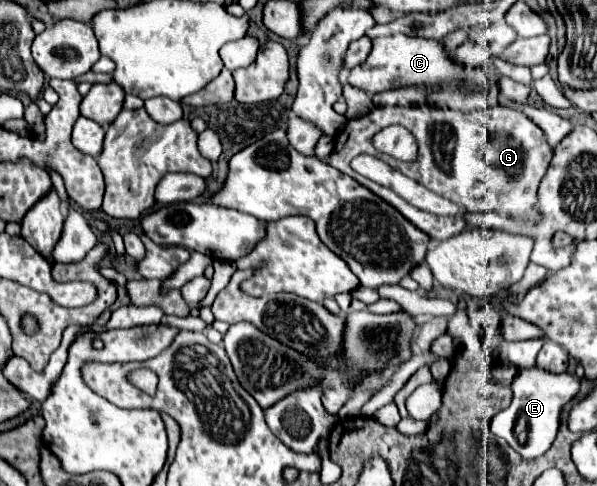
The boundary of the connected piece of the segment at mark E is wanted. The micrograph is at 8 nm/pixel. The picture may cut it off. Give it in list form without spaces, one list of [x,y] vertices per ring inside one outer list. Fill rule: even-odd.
[[[538,365],[518,367],[512,381],[512,403],[492,419],[492,433],[506,439],[506,443],[524,459],[546,453],[558,433],[560,409],[578,393],[578,389],[580,381],[570,373],[554,375]]]

